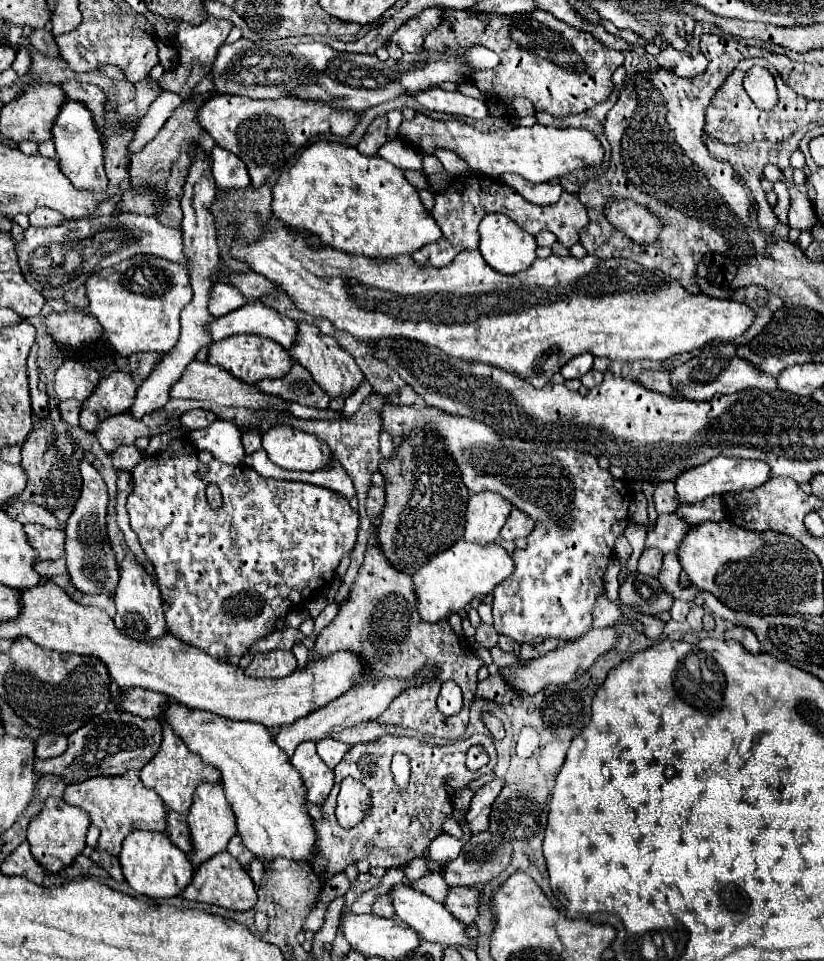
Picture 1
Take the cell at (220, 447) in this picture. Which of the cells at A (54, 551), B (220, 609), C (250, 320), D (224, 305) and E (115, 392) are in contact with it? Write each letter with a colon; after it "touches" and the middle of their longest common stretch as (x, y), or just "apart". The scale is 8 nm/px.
A: apart
B: touches (227, 464)
C: apart
D: apart
E: apart

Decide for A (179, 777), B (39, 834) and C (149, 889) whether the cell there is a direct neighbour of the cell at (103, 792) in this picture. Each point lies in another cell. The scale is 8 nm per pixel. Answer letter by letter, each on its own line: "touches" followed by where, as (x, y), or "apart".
A: touches (152, 789)
B: touches (78, 807)
C: touches (132, 831)

